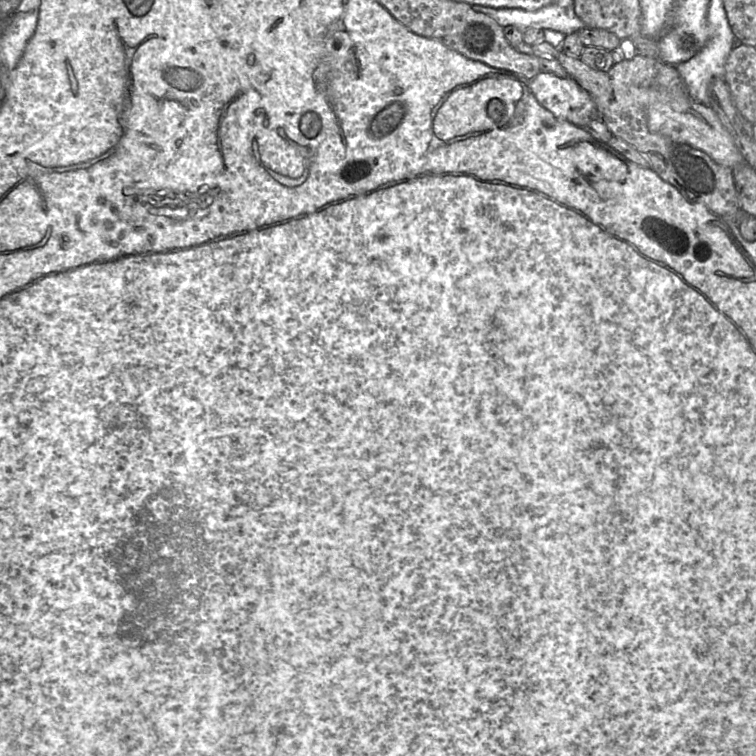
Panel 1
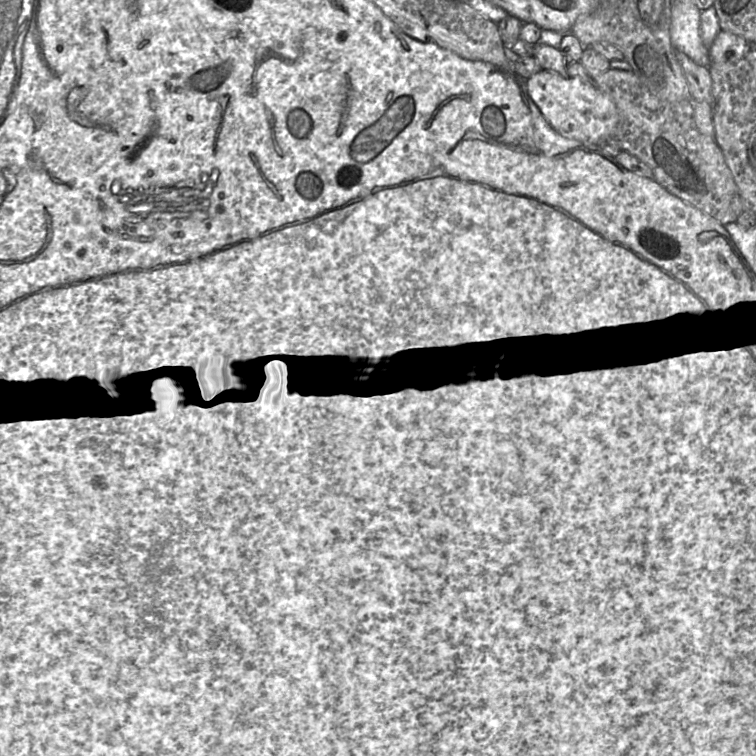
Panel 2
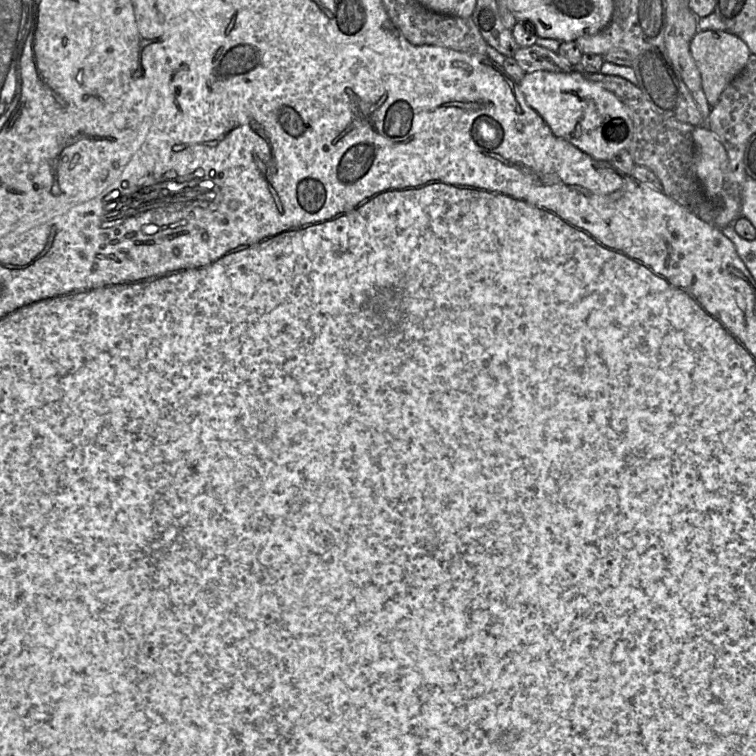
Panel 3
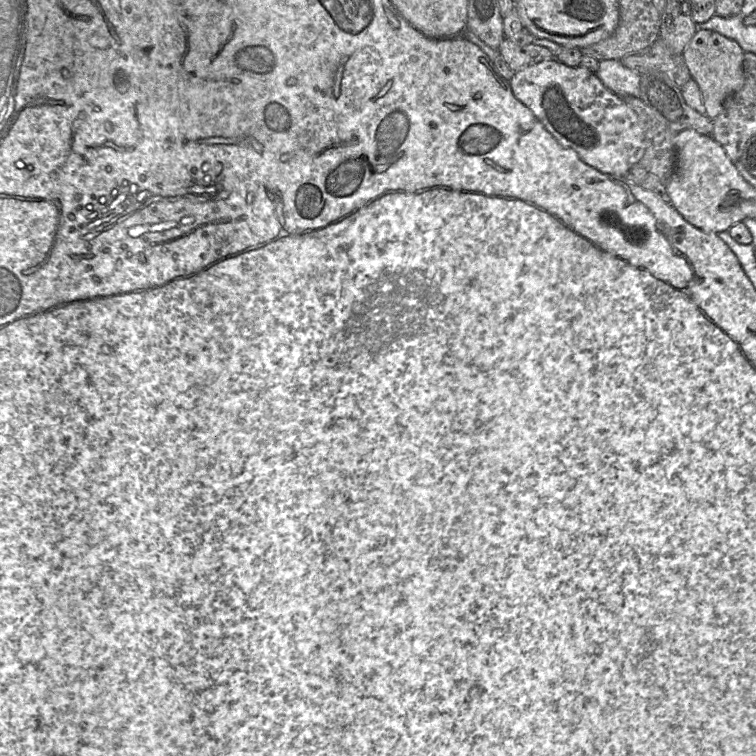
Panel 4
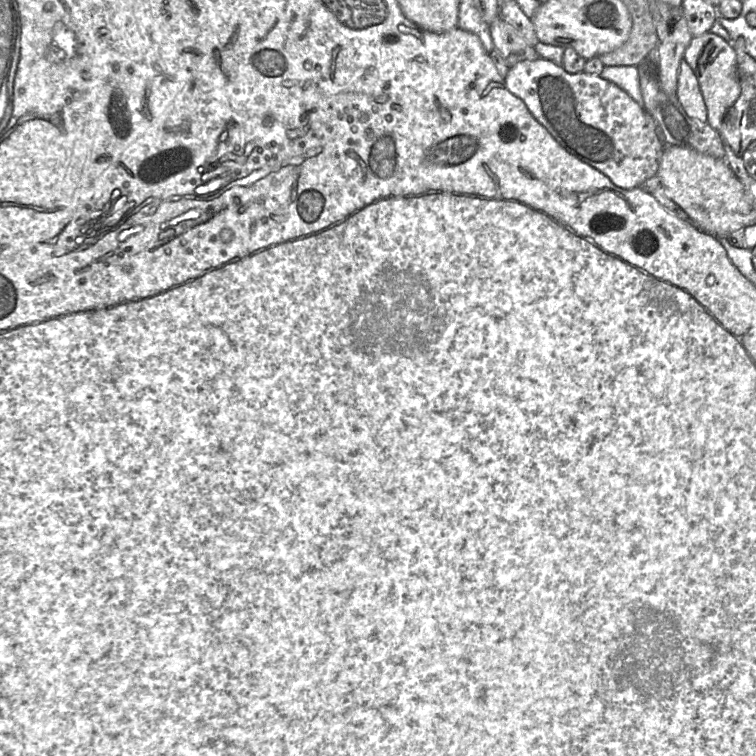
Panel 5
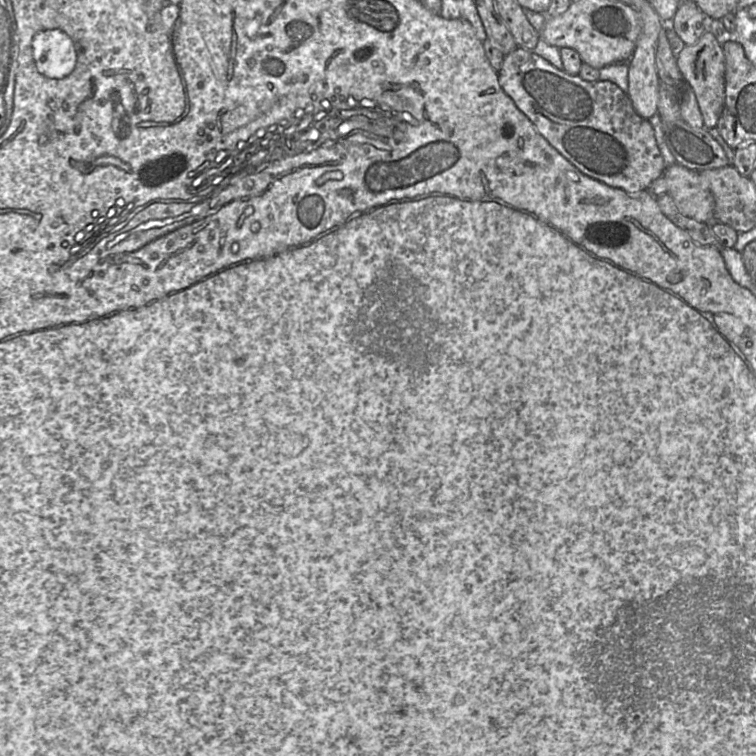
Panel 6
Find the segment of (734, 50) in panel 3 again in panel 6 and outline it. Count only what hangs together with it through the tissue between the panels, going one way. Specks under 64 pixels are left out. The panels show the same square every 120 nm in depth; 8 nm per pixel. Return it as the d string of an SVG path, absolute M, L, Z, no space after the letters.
M706 31L694 45L684 45L677 55L678 68L687 84L692 87L703 117L704 128L718 124L725 101L725 57L723 46L711 31Z

